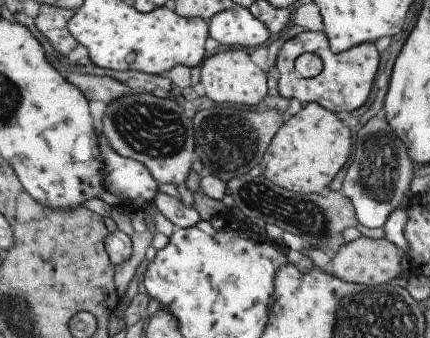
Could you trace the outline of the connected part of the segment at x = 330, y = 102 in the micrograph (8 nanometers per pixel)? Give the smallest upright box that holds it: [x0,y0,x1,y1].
[275,31,380,114]

